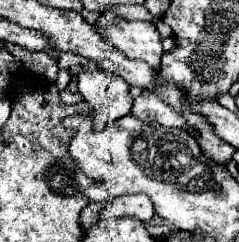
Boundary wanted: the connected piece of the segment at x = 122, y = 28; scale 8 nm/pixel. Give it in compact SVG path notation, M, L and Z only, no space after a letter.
M117 19L103 31L103 35L129 59L141 59L149 67L159 69L165 51L161 45L161 35L153 23Z

